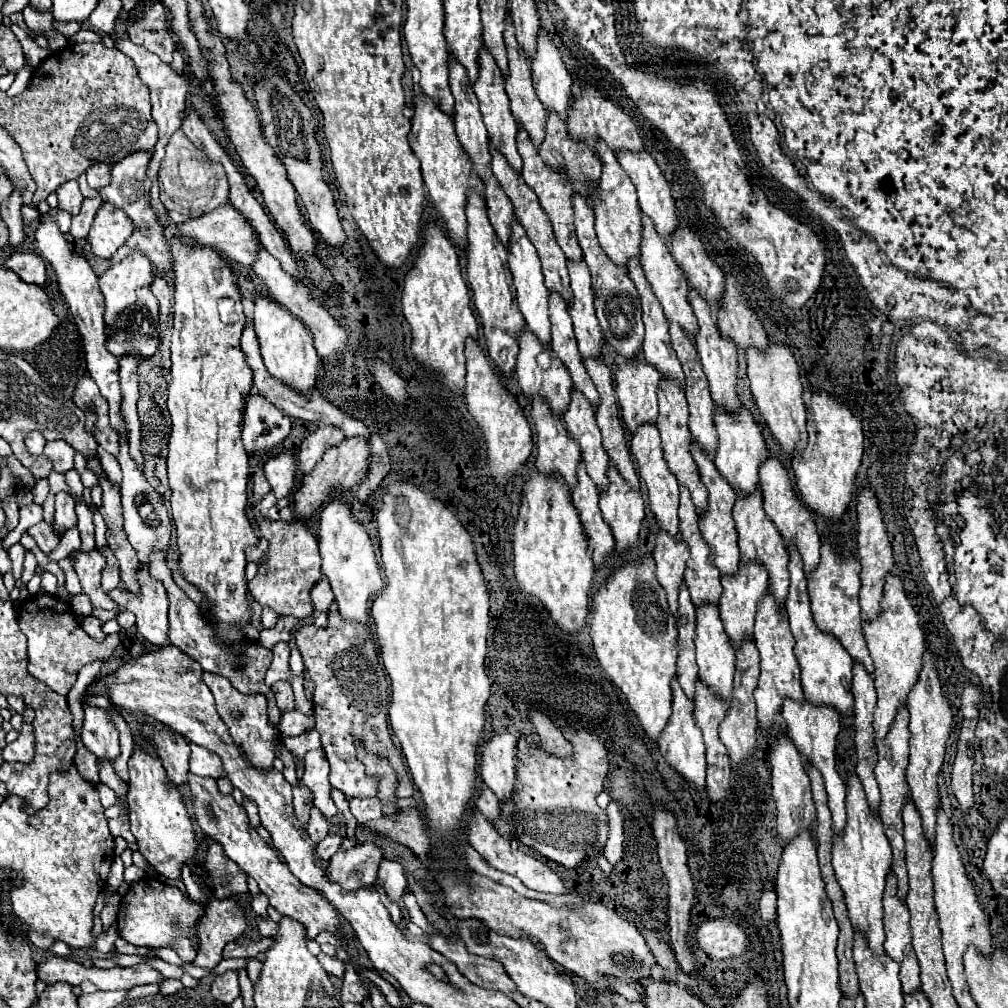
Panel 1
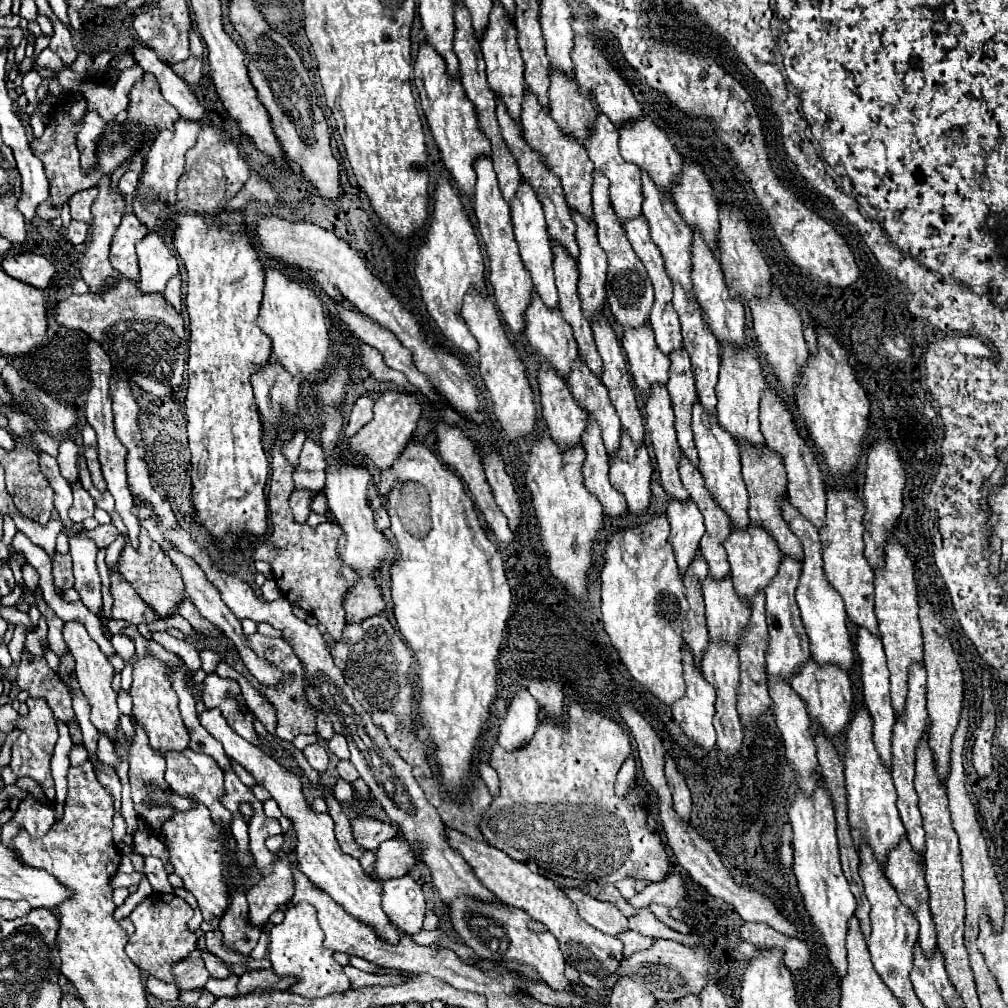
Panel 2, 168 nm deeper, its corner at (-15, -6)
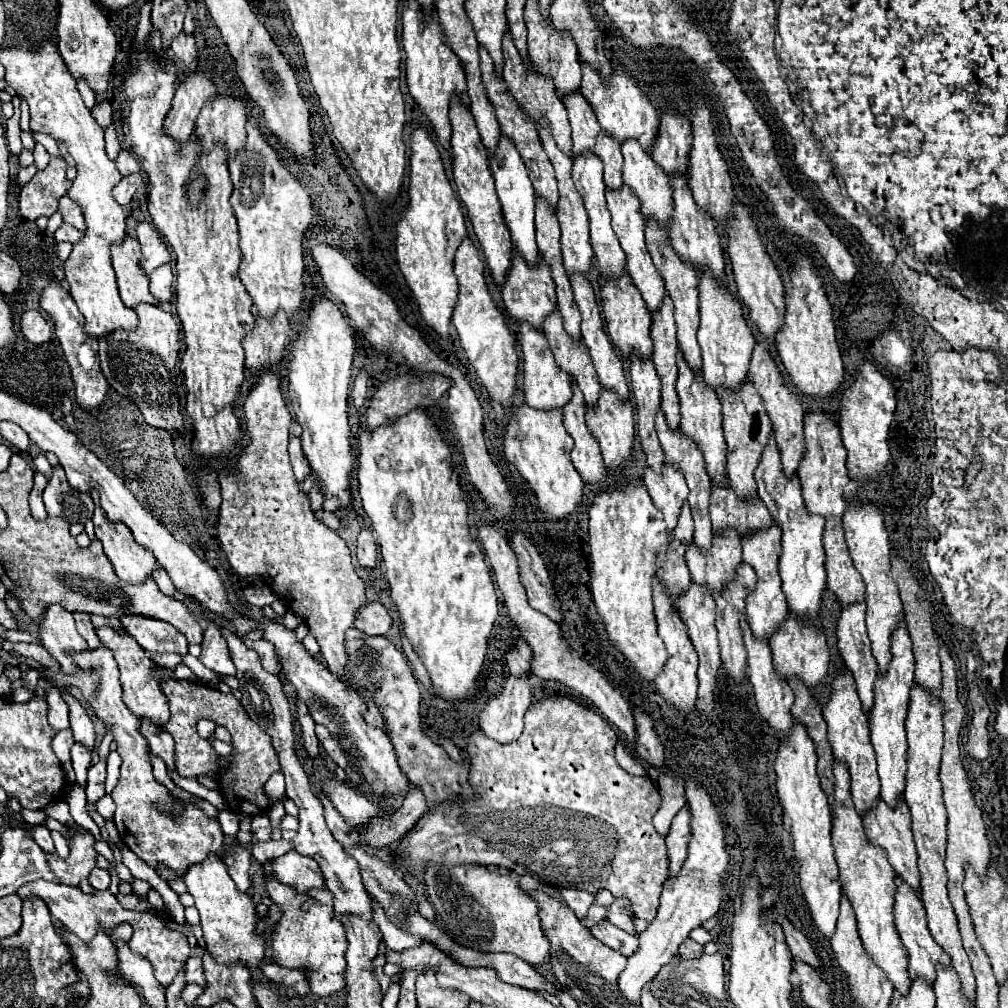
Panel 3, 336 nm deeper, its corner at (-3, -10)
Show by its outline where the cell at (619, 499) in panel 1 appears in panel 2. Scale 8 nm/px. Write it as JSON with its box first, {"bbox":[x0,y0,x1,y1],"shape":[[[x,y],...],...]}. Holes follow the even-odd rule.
{"bbox":[610,433,652,515],"shape":[[[624,433],[620,437],[620,451],[610,461],[610,481],[628,503],[632,515],[642,515],[650,507],[650,479],[652,465],[646,445],[636,447]]]}

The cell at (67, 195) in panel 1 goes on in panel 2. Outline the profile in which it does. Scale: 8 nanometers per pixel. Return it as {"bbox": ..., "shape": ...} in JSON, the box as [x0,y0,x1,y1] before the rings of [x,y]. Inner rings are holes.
{"bbox":[68,187,98,223],"shape":[[[92,187],[92,189],[84,189],[80,193],[74,193],[68,201],[70,205],[70,213],[72,213],[72,219],[76,221],[84,221],[84,223],[90,223],[92,221],[92,203],[98,195],[98,187]]]}

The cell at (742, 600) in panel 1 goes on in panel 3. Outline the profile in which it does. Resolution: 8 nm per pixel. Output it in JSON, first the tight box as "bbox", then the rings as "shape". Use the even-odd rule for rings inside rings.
{"bbox":[710,483,772,535],"shape":[[[712,483],[710,517],[714,533],[720,533],[726,527],[736,527],[738,533],[744,535],[752,529],[766,529],[772,523],[770,511],[758,497],[740,499],[730,483],[726,487]]]}

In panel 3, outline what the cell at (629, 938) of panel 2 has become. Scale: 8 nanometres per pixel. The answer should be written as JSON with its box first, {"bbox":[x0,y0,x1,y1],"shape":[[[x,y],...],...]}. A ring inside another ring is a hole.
{"bbox":[618,779,730,1003],"shape":[[[694,779],[686,781],[686,795],[692,807],[692,839],[688,847],[688,857],[682,869],[664,883],[658,915],[648,925],[648,929],[638,935],[640,951],[636,951],[632,959],[628,959],[628,967],[618,979],[620,991],[632,1003],[640,1003],[640,989],[644,987],[644,983],[650,981],[664,965],[668,965],[678,955],[678,947],[688,939],[690,931],[700,927],[702,921],[710,919],[722,903],[722,879],[730,857],[726,853],[724,825],[720,821],[720,813],[716,811],[706,787],[696,783]]]}

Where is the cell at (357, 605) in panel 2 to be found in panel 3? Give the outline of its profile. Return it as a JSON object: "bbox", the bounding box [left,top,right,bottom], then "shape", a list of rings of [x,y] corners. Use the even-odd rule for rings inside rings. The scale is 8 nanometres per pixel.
{"bbox":[356,603,392,635],"shape":[[[366,603],[360,609],[356,627],[368,635],[386,635],[392,627],[392,617],[382,603]]]}

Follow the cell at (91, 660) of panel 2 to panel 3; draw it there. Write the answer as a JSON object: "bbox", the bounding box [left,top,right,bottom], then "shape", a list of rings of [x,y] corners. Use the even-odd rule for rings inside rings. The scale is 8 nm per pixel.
{"bbox":[40,605,84,673],"shape":[[[62,605],[48,607],[40,621],[40,639],[42,645],[62,665],[64,673],[76,673],[76,665],[66,655],[66,651],[84,651],[84,639],[80,639],[70,611],[66,611]]]}

